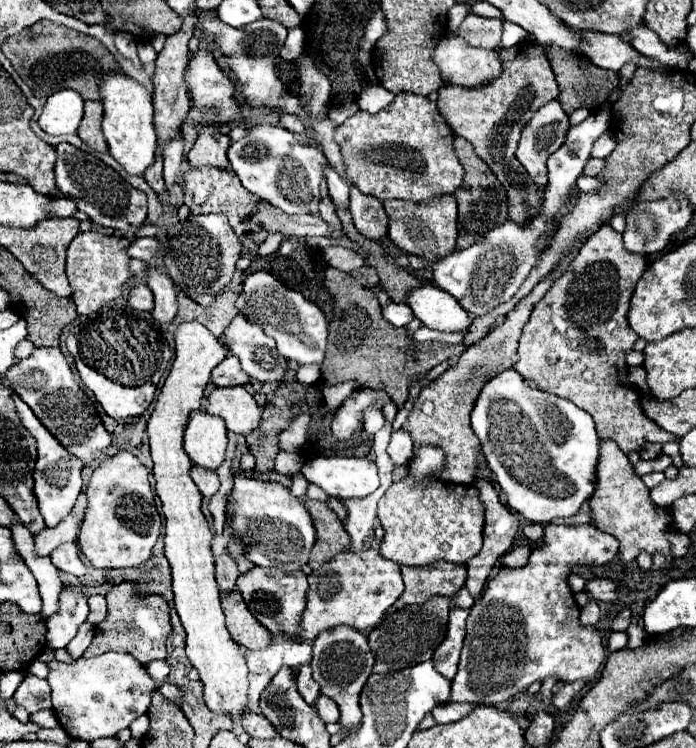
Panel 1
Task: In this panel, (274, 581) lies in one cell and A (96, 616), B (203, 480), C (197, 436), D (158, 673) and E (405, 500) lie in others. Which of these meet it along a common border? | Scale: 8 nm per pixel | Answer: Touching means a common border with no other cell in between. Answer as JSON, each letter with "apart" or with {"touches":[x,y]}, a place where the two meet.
{"A":"apart","B":"apart","C":"apart","D":"apart","E":"apart"}

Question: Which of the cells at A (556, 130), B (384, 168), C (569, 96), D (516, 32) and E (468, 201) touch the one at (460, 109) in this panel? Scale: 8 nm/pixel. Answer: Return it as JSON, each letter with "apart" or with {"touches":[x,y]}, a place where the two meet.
{"A":{"touches":[518,142]},"B":{"touches":[444,119]},"C":{"touches":[553,71]},"D":{"touches":[515,44]},"E":{"touches":[489,168]}}

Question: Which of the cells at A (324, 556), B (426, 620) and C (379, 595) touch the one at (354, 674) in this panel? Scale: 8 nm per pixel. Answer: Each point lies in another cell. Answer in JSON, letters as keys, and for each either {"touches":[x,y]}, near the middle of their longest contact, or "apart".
{"A":"apart","B":{"touches":[372,651]},"C":{"touches":[337,626]}}

